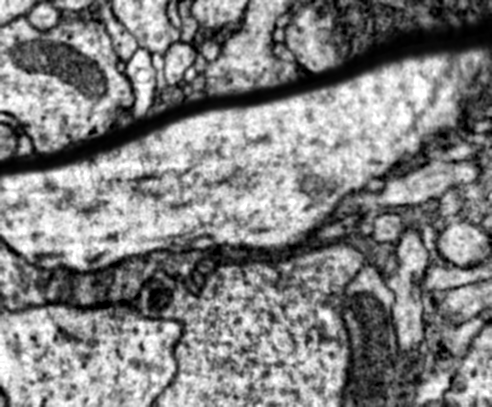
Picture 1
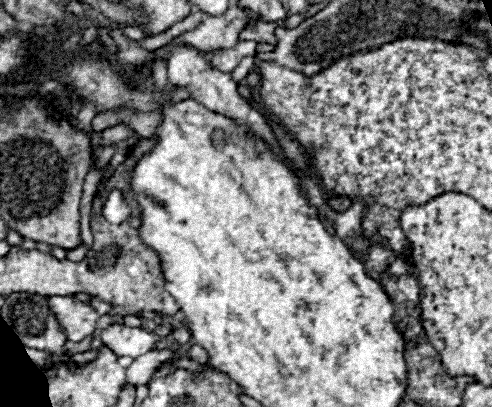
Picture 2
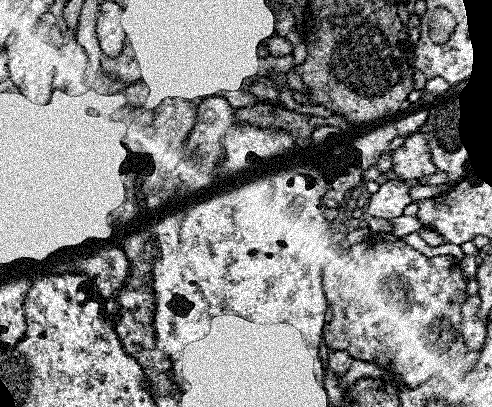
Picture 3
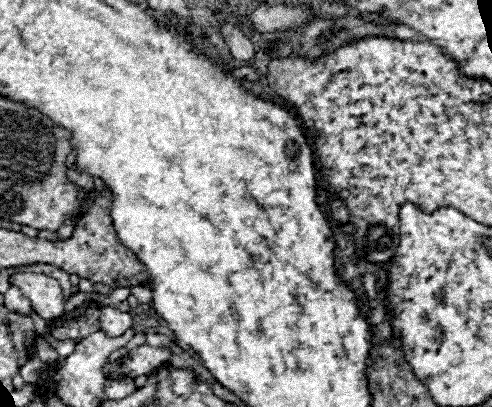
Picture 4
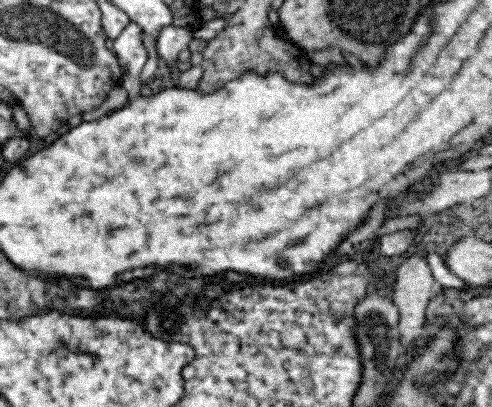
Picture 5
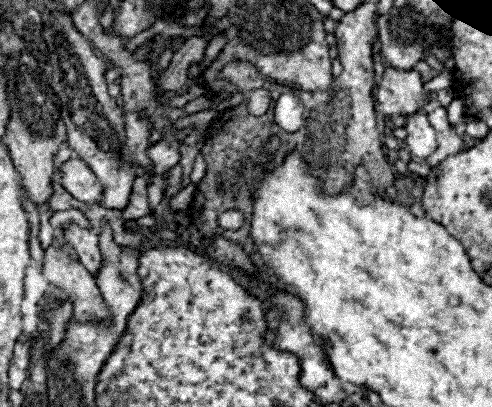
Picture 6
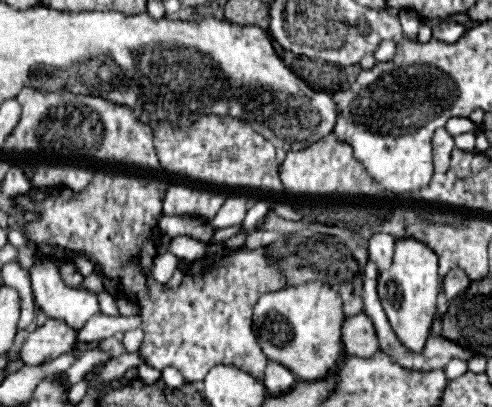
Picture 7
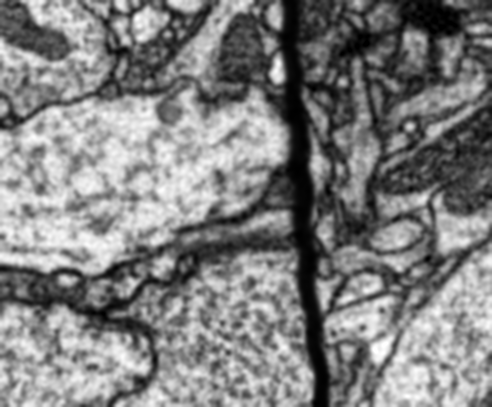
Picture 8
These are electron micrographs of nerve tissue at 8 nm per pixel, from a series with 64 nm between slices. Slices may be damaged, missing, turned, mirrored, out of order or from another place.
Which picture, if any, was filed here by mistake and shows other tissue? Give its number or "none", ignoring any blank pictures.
7

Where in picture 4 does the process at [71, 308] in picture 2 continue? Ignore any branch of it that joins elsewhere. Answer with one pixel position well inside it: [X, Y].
[45, 293]

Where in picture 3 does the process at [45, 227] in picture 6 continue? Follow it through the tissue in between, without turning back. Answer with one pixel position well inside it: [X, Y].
[71, 11]

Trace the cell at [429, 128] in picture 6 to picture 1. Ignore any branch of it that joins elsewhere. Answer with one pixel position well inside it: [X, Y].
[178, 59]

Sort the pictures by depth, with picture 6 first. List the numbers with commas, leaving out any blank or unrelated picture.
6, 8, 3, 2, 1, 5, 4

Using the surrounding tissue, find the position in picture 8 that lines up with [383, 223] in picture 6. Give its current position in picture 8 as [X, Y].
[136, 121]

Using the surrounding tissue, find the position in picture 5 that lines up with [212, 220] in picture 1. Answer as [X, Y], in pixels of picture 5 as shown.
[219, 244]

